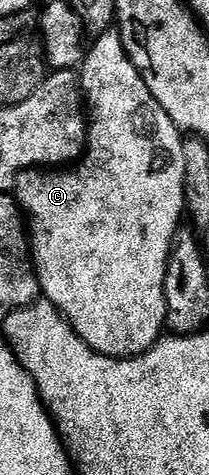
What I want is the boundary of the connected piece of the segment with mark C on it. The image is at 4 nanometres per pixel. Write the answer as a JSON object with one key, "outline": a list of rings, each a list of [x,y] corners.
{"outline":[[[110,28],[104,34],[96,35],[97,42],[88,47],[84,62],[79,67],[81,89],[87,103],[87,121],[89,124],[89,140],[83,157],[72,168],[34,168],[23,170],[17,175],[17,205],[21,207],[27,219],[27,233],[31,239],[33,265],[37,268],[37,279],[41,282],[41,293],[55,308],[59,310],[71,328],[95,352],[108,358],[133,358],[137,354],[147,352],[162,337],[166,329],[167,300],[165,299],[165,277],[169,254],[173,251],[173,241],[182,229],[183,215],[186,213],[184,196],[184,158],[183,134],[177,129],[171,116],[159,108],[155,96],[147,88],[143,76],[131,64],[127,52],[123,48],[123,40],[116,29]]]}

